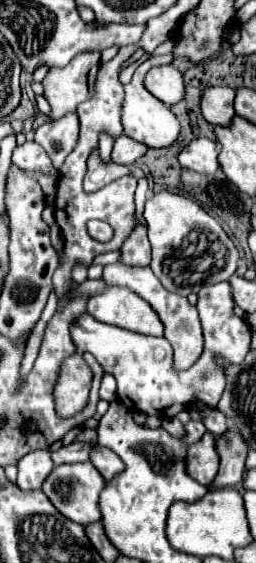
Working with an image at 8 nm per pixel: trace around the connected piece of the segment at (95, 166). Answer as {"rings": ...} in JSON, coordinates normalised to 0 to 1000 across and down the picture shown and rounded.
{"rings":[[[379,263],[348,277],[340,295],[348,295],[348,302],[340,302],[340,313],[332,313],[332,323],[324,323],[332,341],[371,341],[371,337],[418,330],[426,323],[504,309],[504,302],[488,295],[465,295],[449,288],[402,288],[387,281],[387,266]]]}

